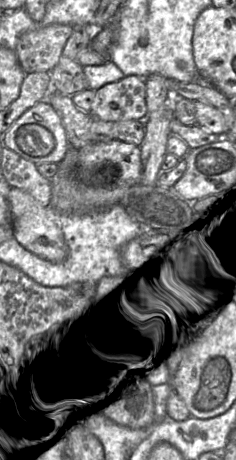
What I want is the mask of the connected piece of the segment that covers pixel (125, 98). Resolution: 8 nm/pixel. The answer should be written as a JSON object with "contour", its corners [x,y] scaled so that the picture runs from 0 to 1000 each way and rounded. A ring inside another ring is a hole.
{"contour":[[[576,163],[530,165],[407,196],[386,250],[436,263],[614,263],[619,183]]]}

